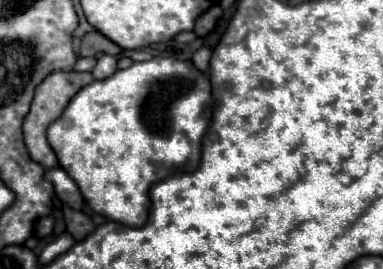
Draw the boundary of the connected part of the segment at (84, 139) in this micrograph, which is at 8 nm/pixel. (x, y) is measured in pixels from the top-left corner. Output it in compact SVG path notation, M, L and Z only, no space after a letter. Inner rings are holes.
M153 57L151 61L133 63L127 69L115 71L103 81L93 81L83 87L65 107L61 119L53 121L47 129L47 141L55 151L61 169L79 185L87 205L111 219L131 227L141 227L147 219L149 189L163 179L163 173L171 173L175 167L187 163L189 169L197 169L201 161L201 137L211 121L211 85L209 79L193 67L191 61L179 61L173 57ZM63 119L71 121L71 127L63 127Z

